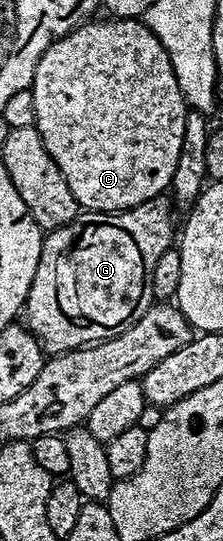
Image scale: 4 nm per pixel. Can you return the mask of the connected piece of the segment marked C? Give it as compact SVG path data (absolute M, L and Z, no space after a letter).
M93 19L91 22L85 22L67 36L63 36L62 39L54 40L38 62L31 87L36 111L34 126L40 132L40 137L50 158L54 158L58 170L62 170L81 209L90 212L124 212L127 208L137 208L142 202L153 200L154 197L169 191L174 178L174 170L178 166L178 154L182 150L182 134L186 130L186 118L190 111L182 90L178 86L178 78L174 74L174 66L170 62L168 51L162 46L162 42L158 42L158 38L148 29L148 25L144 23L143 19L107 19Z

